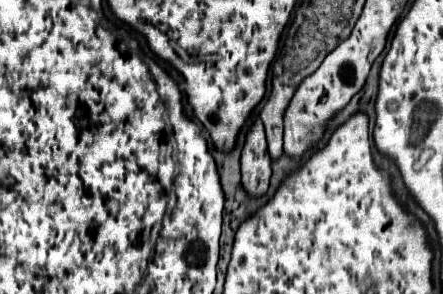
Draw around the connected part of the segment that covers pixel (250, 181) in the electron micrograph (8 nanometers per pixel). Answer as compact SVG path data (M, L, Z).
M257 120L247 134L241 152L241 184L251 198L261 198L267 194L271 178L271 158L267 152L265 132L261 120Z

